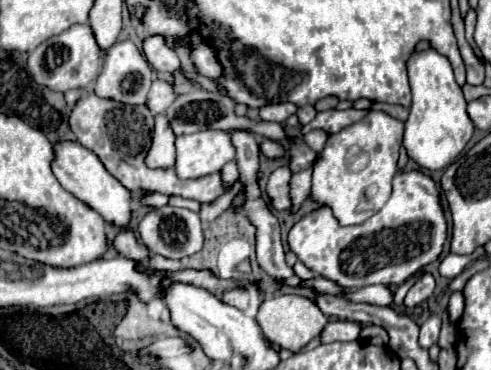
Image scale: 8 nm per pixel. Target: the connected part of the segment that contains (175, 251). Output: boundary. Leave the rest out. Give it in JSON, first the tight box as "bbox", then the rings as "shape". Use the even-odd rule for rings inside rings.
{"bbox":[138,206,204,258],"shape":[[[162,206],[162,208],[148,212],[142,218],[138,232],[140,232],[140,240],[150,248],[150,252],[162,254],[166,258],[192,256],[202,248],[202,240],[204,240],[202,220],[200,220],[198,212],[192,212],[186,208],[172,208],[172,206]]]}

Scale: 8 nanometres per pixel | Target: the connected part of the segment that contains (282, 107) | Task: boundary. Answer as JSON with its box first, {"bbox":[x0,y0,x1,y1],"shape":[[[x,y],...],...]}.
{"bbox":[260,104,298,122],"shape":[[[268,104],[260,108],[260,118],[266,122],[286,122],[288,116],[296,114],[298,106],[294,104]]]}

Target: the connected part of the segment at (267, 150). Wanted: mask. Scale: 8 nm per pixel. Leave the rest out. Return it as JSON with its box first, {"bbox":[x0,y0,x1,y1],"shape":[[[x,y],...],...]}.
{"bbox":[260,138,284,158],"shape":[[[264,138],[262,144],[260,144],[260,152],[268,158],[282,158],[284,156],[284,148],[280,144],[276,144],[274,140],[268,140]]]}

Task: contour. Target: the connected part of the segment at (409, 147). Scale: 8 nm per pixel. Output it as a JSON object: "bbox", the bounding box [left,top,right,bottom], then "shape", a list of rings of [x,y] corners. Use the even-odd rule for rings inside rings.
{"bbox":[404,48,474,170],"shape":[[[432,48],[410,56],[408,78],[412,88],[412,106],[404,130],[404,148],[422,168],[442,170],[464,150],[474,134],[474,124],[466,112],[462,88],[454,80],[450,60]]]}

